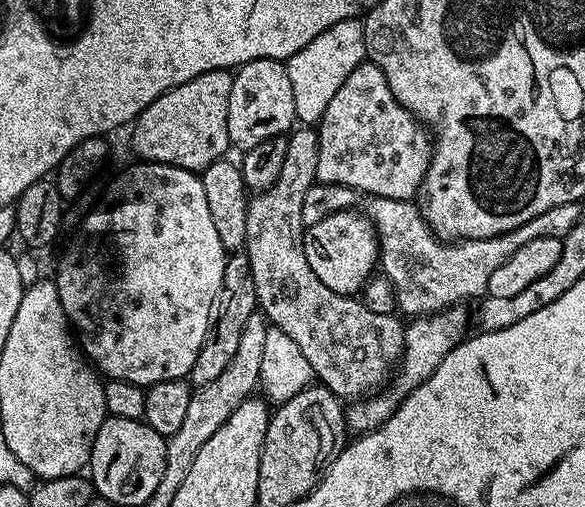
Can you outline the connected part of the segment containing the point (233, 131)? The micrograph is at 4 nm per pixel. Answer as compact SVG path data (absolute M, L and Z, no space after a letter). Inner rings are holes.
M255 59L235 68L226 125L231 146L237 147L237 152L254 149L258 141L266 141L275 135L287 136L296 122L294 89L290 85L287 66L281 60Z

